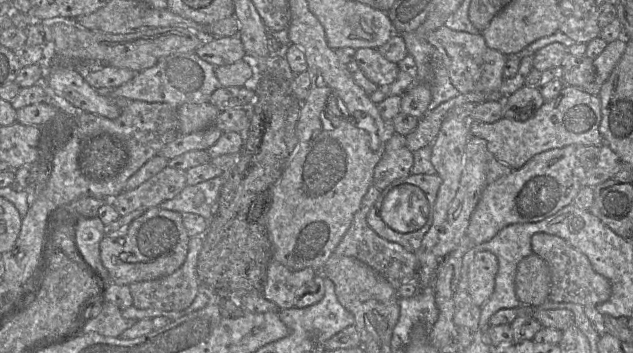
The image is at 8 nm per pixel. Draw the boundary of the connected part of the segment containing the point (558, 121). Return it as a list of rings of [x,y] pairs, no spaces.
[[[565,85],[560,94],[550,101],[545,101],[535,116],[525,121],[502,117],[494,123],[469,120],[472,137],[486,140],[489,151],[494,157],[509,166],[519,169],[532,157],[541,152],[562,148],[568,145],[596,146],[605,141],[599,131],[601,122],[601,100],[576,86]]]

